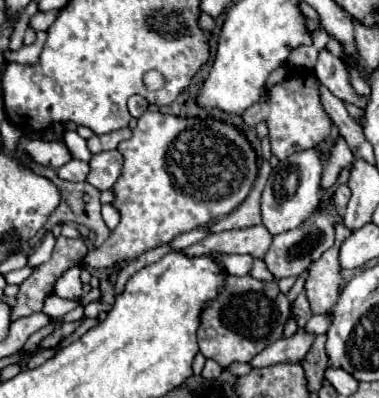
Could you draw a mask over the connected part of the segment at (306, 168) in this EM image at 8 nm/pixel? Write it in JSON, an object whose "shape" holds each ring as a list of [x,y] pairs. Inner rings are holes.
{"shape":[[[306,149],[306,151],[298,151],[294,153],[292,157],[286,159],[290,167],[296,167],[296,175],[298,175],[298,189],[296,193],[290,197],[290,199],[278,199],[274,195],[274,189],[272,189],[272,181],[268,181],[264,193],[262,193],[262,223],[264,227],[272,233],[272,235],[278,235],[278,233],[284,233],[288,229],[294,229],[298,225],[304,223],[304,219],[316,209],[316,205],[320,203],[320,197],[318,197],[318,191],[320,191],[320,177],[322,177],[322,161],[320,161],[320,155],[316,153],[316,149]]]}

